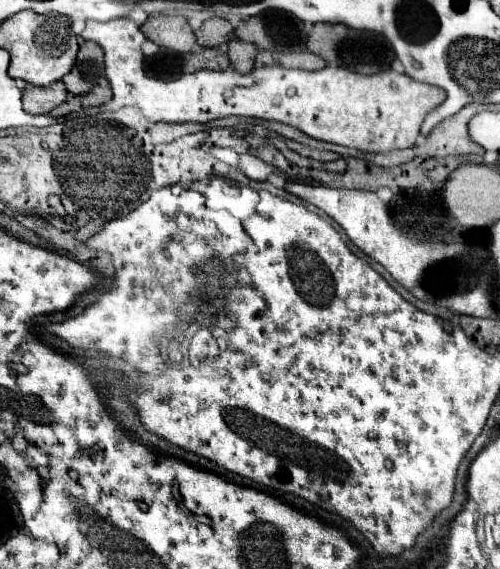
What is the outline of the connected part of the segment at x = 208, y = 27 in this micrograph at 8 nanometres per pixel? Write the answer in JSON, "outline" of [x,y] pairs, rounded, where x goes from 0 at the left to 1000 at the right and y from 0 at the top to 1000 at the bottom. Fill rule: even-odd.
{"outline":[[[424,30],[404,40],[404,47],[392,54],[392,72],[404,83],[440,83],[448,76],[468,69],[468,51],[452,33]]]}

